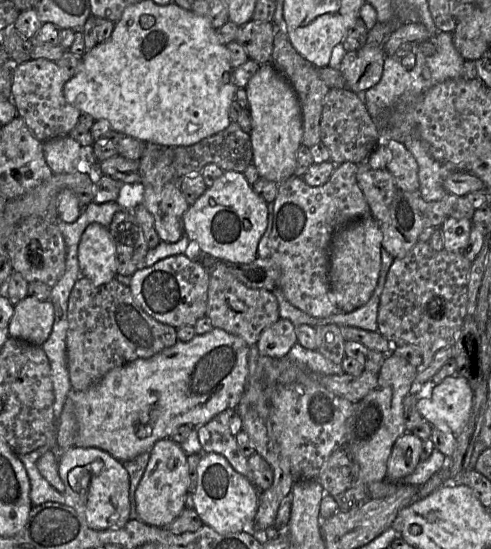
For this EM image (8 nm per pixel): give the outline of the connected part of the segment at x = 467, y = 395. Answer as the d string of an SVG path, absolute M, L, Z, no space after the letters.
M457 374L434 384L428 395L417 400L416 408L434 428L458 435L470 419L473 399L469 381Z

